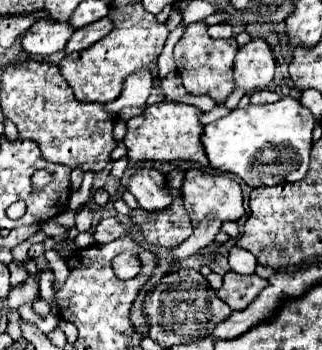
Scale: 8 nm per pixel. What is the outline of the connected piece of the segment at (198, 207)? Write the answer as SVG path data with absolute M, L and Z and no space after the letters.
M188 170L184 174L184 182L182 182L182 200L184 200L184 206L186 206L190 218L192 218L194 234L184 244L180 244L178 248L172 250L174 260L184 260L190 254L194 254L196 250L212 244L224 222L228 222L228 220L236 222L244 216L242 188L234 178L224 176L224 174L208 174L202 170Z

